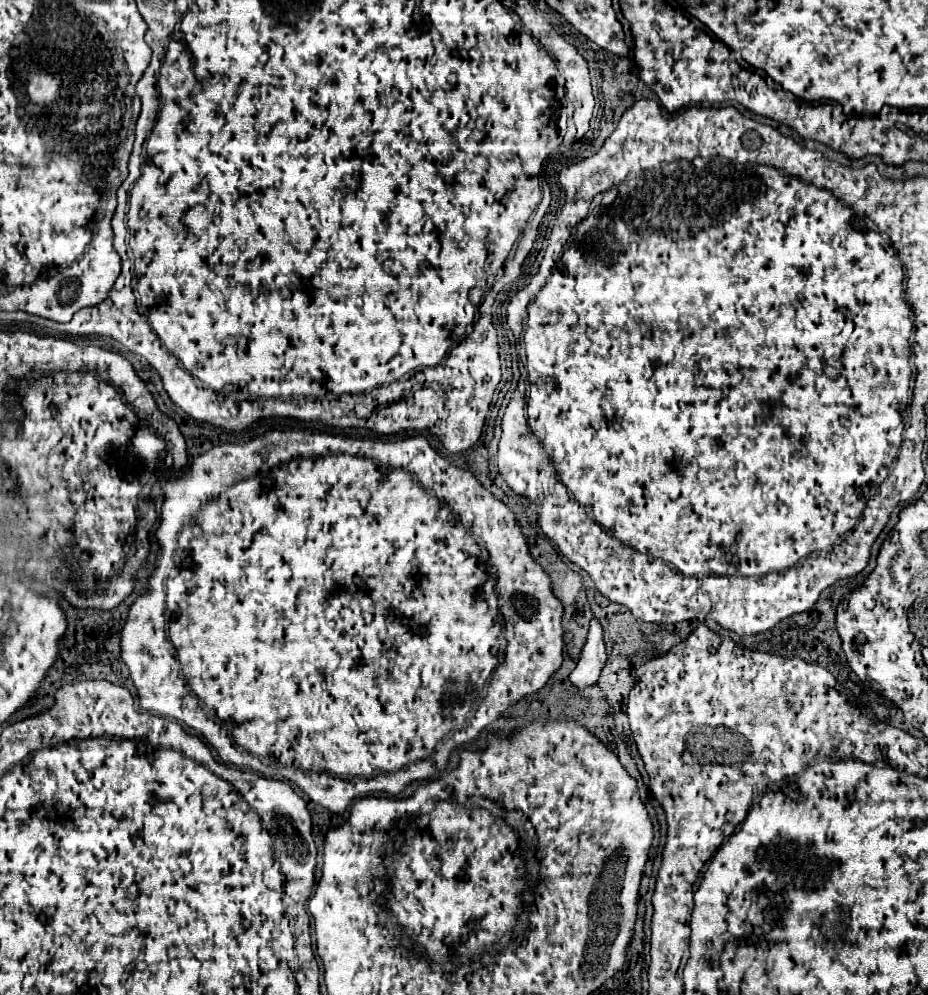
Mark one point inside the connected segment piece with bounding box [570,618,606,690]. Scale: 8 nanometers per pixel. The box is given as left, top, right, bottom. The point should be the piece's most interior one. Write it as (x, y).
(593, 657)

